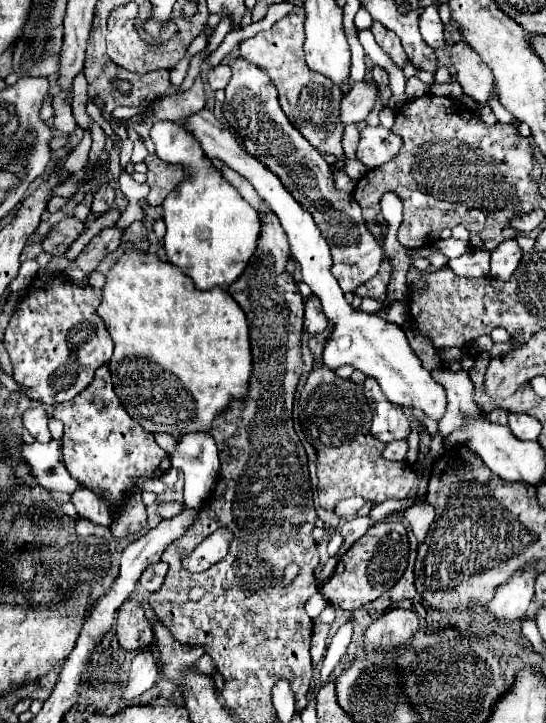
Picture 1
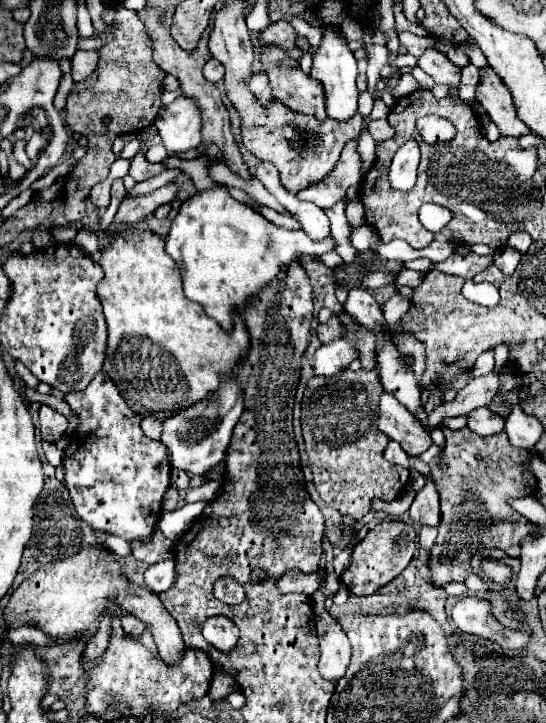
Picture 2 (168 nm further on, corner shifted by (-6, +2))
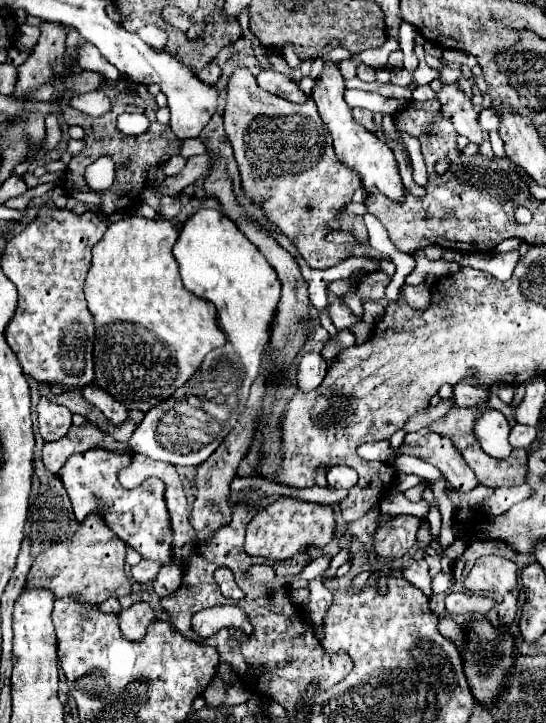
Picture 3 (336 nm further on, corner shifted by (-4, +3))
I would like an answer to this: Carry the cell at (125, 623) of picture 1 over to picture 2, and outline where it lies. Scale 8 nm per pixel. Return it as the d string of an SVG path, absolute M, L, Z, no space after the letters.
M124 615L122 617L122 627L128 635L134 635L134 637L140 637L142 631L146 629L146 625L140 619L136 619L134 615Z

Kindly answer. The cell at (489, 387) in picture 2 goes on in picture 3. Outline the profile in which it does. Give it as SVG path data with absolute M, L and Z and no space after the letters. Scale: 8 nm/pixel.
M454 398L450 400L440 400L438 406L428 406L420 412L416 412L406 424L404 424L404 430L406 432L416 432L416 430L422 430L426 426L430 426L432 422L436 422L438 418L444 418L444 414L448 414L448 410L454 406Z

